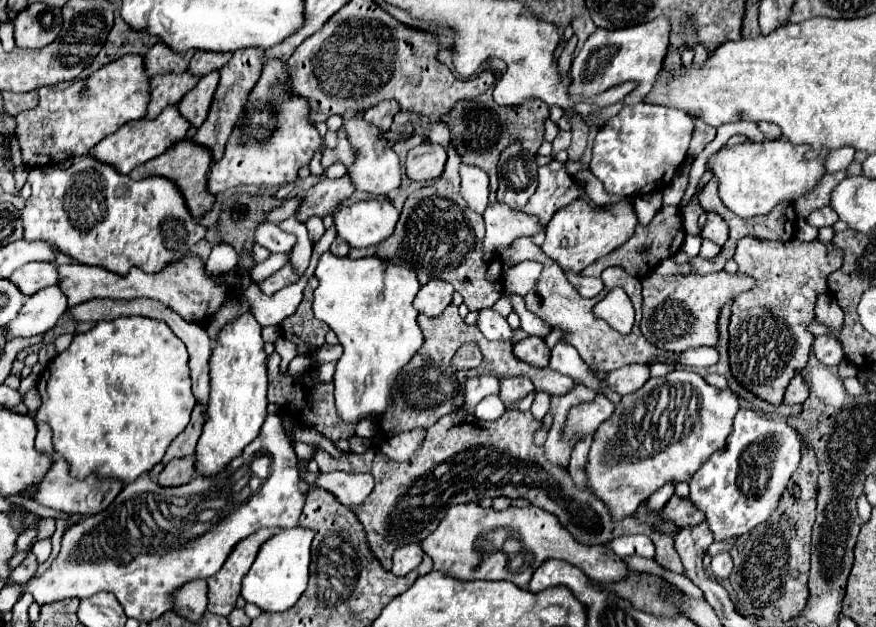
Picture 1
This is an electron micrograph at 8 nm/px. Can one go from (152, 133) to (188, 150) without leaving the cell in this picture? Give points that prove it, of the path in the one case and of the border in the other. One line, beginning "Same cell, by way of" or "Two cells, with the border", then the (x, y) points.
Two cells, with the border (129, 175), (133, 168), (164, 154), (165, 150), (185, 139)

